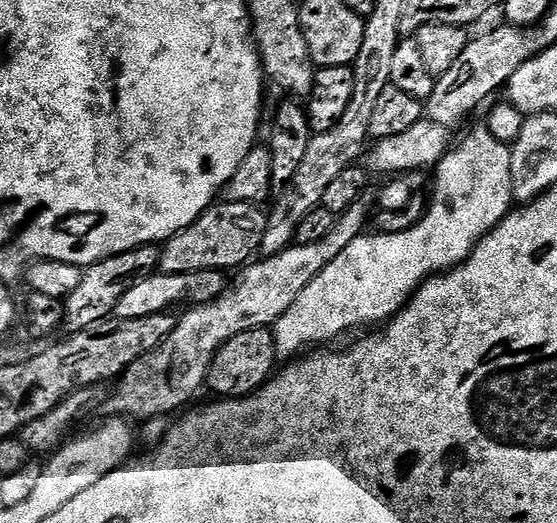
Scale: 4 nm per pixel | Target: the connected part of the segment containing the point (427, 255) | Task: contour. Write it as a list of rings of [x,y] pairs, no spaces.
[[[486,126],[475,128],[459,145],[446,152],[433,169],[435,185],[429,191],[427,212],[424,213],[409,230],[401,230],[401,234],[364,234],[358,236],[301,294],[297,294],[297,302],[277,318],[273,326],[275,334],[275,350],[278,359],[290,361],[316,346],[327,346],[330,340],[351,332],[354,328],[371,330],[376,326],[386,325],[411,299],[412,294],[431,276],[441,272],[449,272],[461,262],[471,257],[474,250],[500,222],[512,211],[515,195],[513,194],[513,174],[511,173],[511,150],[503,144]]]

